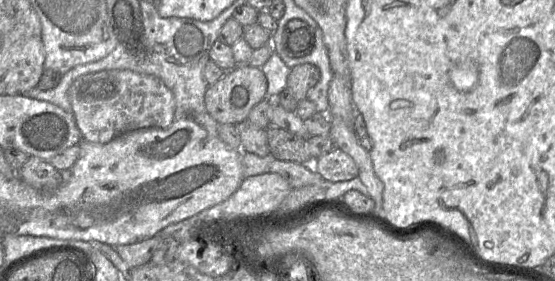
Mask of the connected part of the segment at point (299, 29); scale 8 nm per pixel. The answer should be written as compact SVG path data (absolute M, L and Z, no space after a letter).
M292 19L285 25L282 44L287 56L302 58L311 53L315 43L315 30L300 19Z

